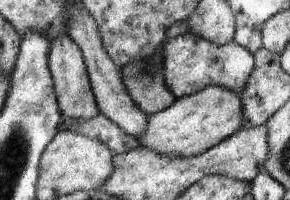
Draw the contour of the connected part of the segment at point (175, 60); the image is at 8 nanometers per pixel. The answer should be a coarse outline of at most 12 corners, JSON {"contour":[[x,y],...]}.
{"contour":[[185,33],[165,40],[162,76],[177,98],[241,94],[254,53]]}

